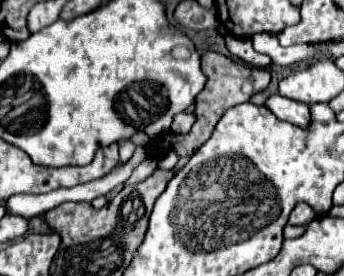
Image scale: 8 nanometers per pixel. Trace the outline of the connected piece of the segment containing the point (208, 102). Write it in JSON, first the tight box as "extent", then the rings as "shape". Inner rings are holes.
{"extent":[154,51,266,157],"shape":[[[216,51],[202,53],[202,69],[204,69],[204,75],[208,77],[208,81],[206,81],[206,87],[202,89],[202,93],[198,93],[198,97],[196,97],[196,111],[194,113],[196,113],[198,121],[194,123],[192,131],[186,137],[174,135],[170,131],[166,135],[158,137],[154,141],[154,151],[156,153],[162,153],[162,151],[170,149],[172,143],[176,143],[176,141],[178,141],[176,151],[178,151],[180,157],[186,157],[186,155],[194,153],[210,137],[212,129],[216,127],[216,123],[220,121],[220,117],[222,117],[222,113],[226,109],[230,109],[234,105],[240,105],[240,103],[248,101],[254,93],[266,89],[266,69],[258,69],[258,67],[250,67],[250,65],[244,65],[244,63],[236,63],[236,61],[224,57],[224,55],[216,53]]]}

